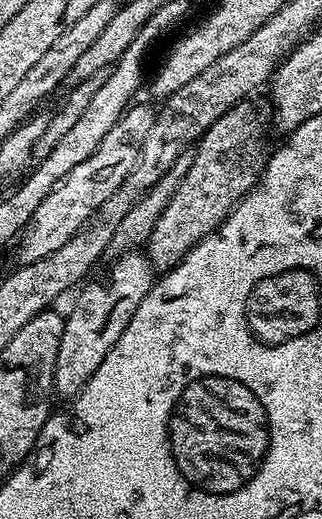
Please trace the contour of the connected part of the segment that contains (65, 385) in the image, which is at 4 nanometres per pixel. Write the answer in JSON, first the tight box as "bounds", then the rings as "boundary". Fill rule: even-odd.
{"bounds":[52,252,154,399],"boundary":[[[143,252],[124,253],[109,265],[112,266],[109,267],[108,274],[97,281],[89,280],[79,290],[81,293],[77,295],[72,310],[67,310],[62,343],[58,343],[58,359],[52,372],[52,387],[57,398],[60,396],[71,399],[80,394],[90,375],[94,375],[94,371],[102,367],[102,359],[110,355],[122,331],[126,331],[126,323],[134,319],[138,303],[146,299],[153,287],[154,270]]]}

